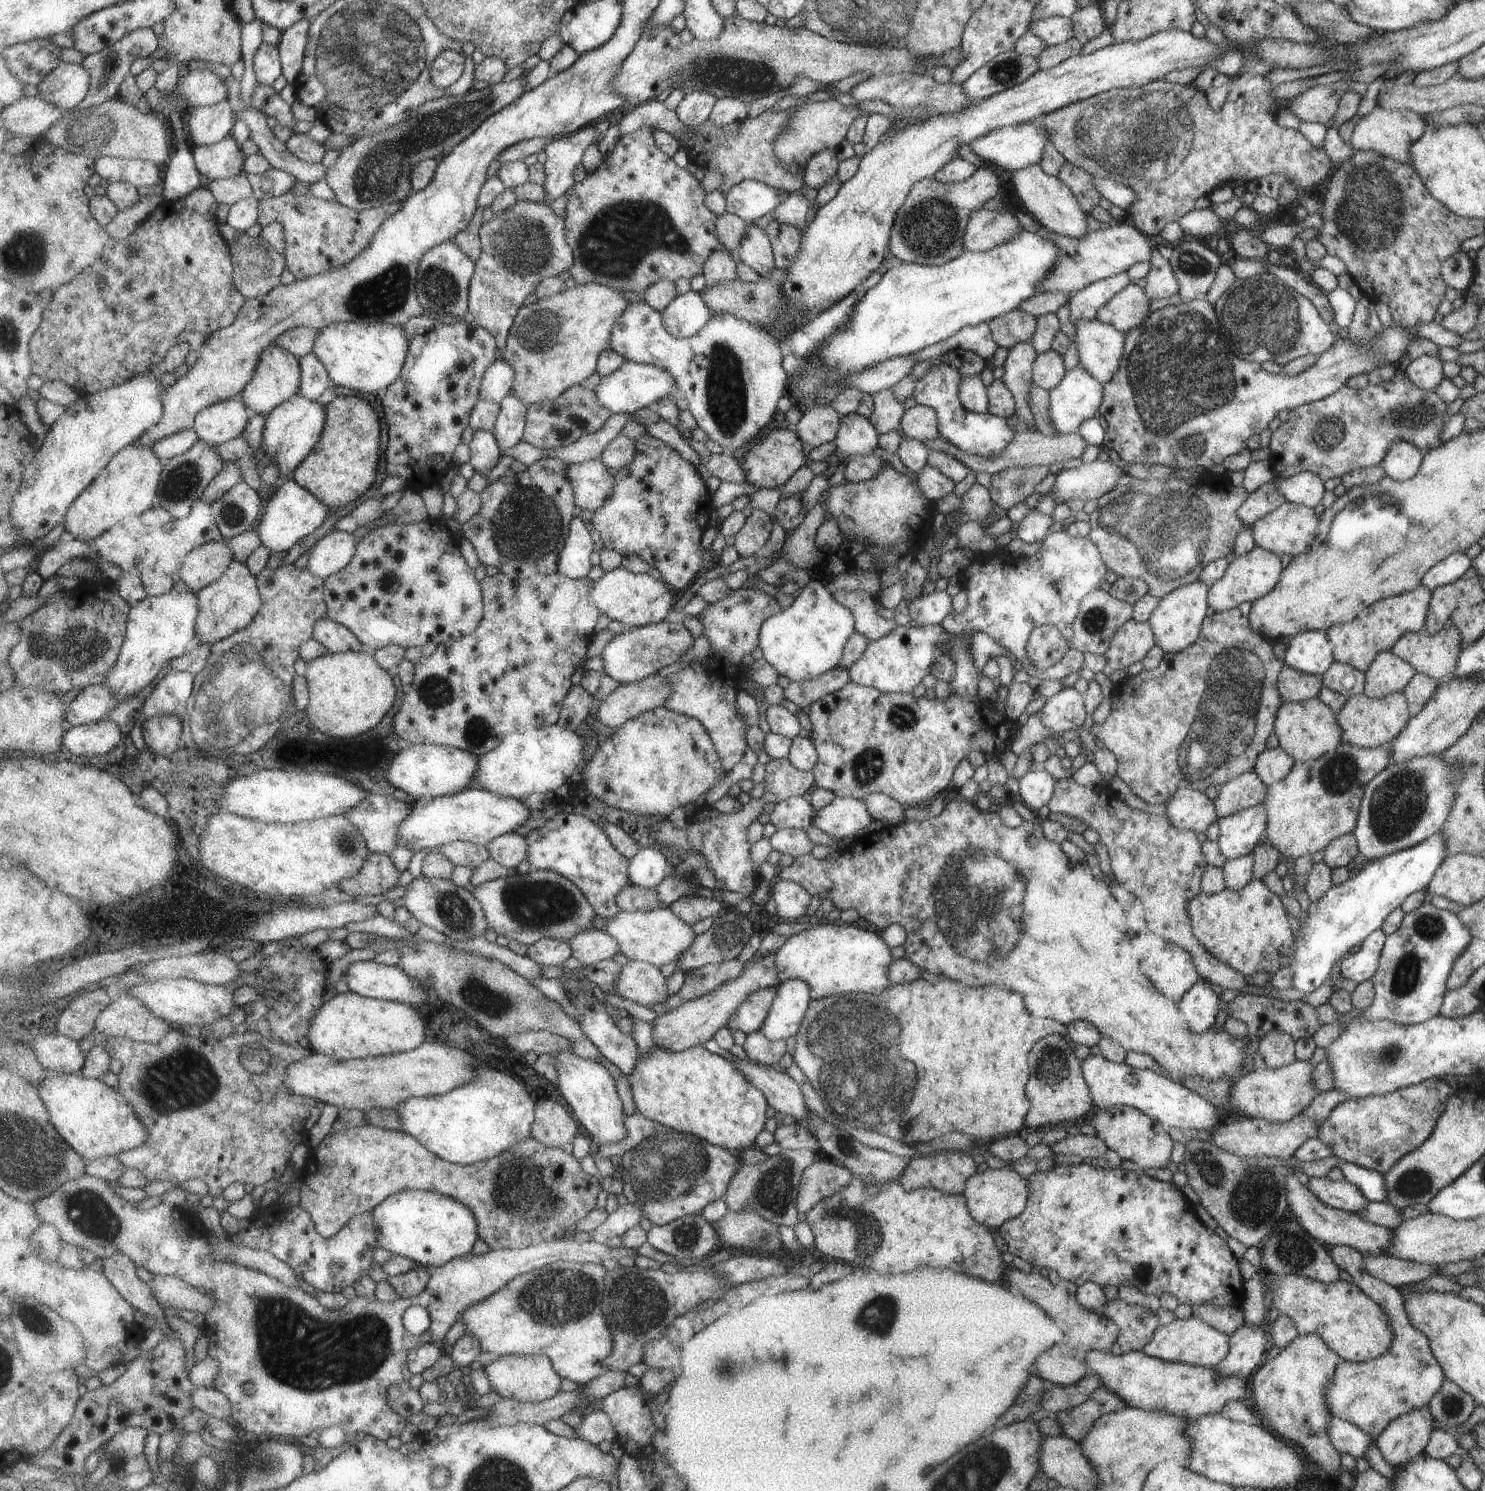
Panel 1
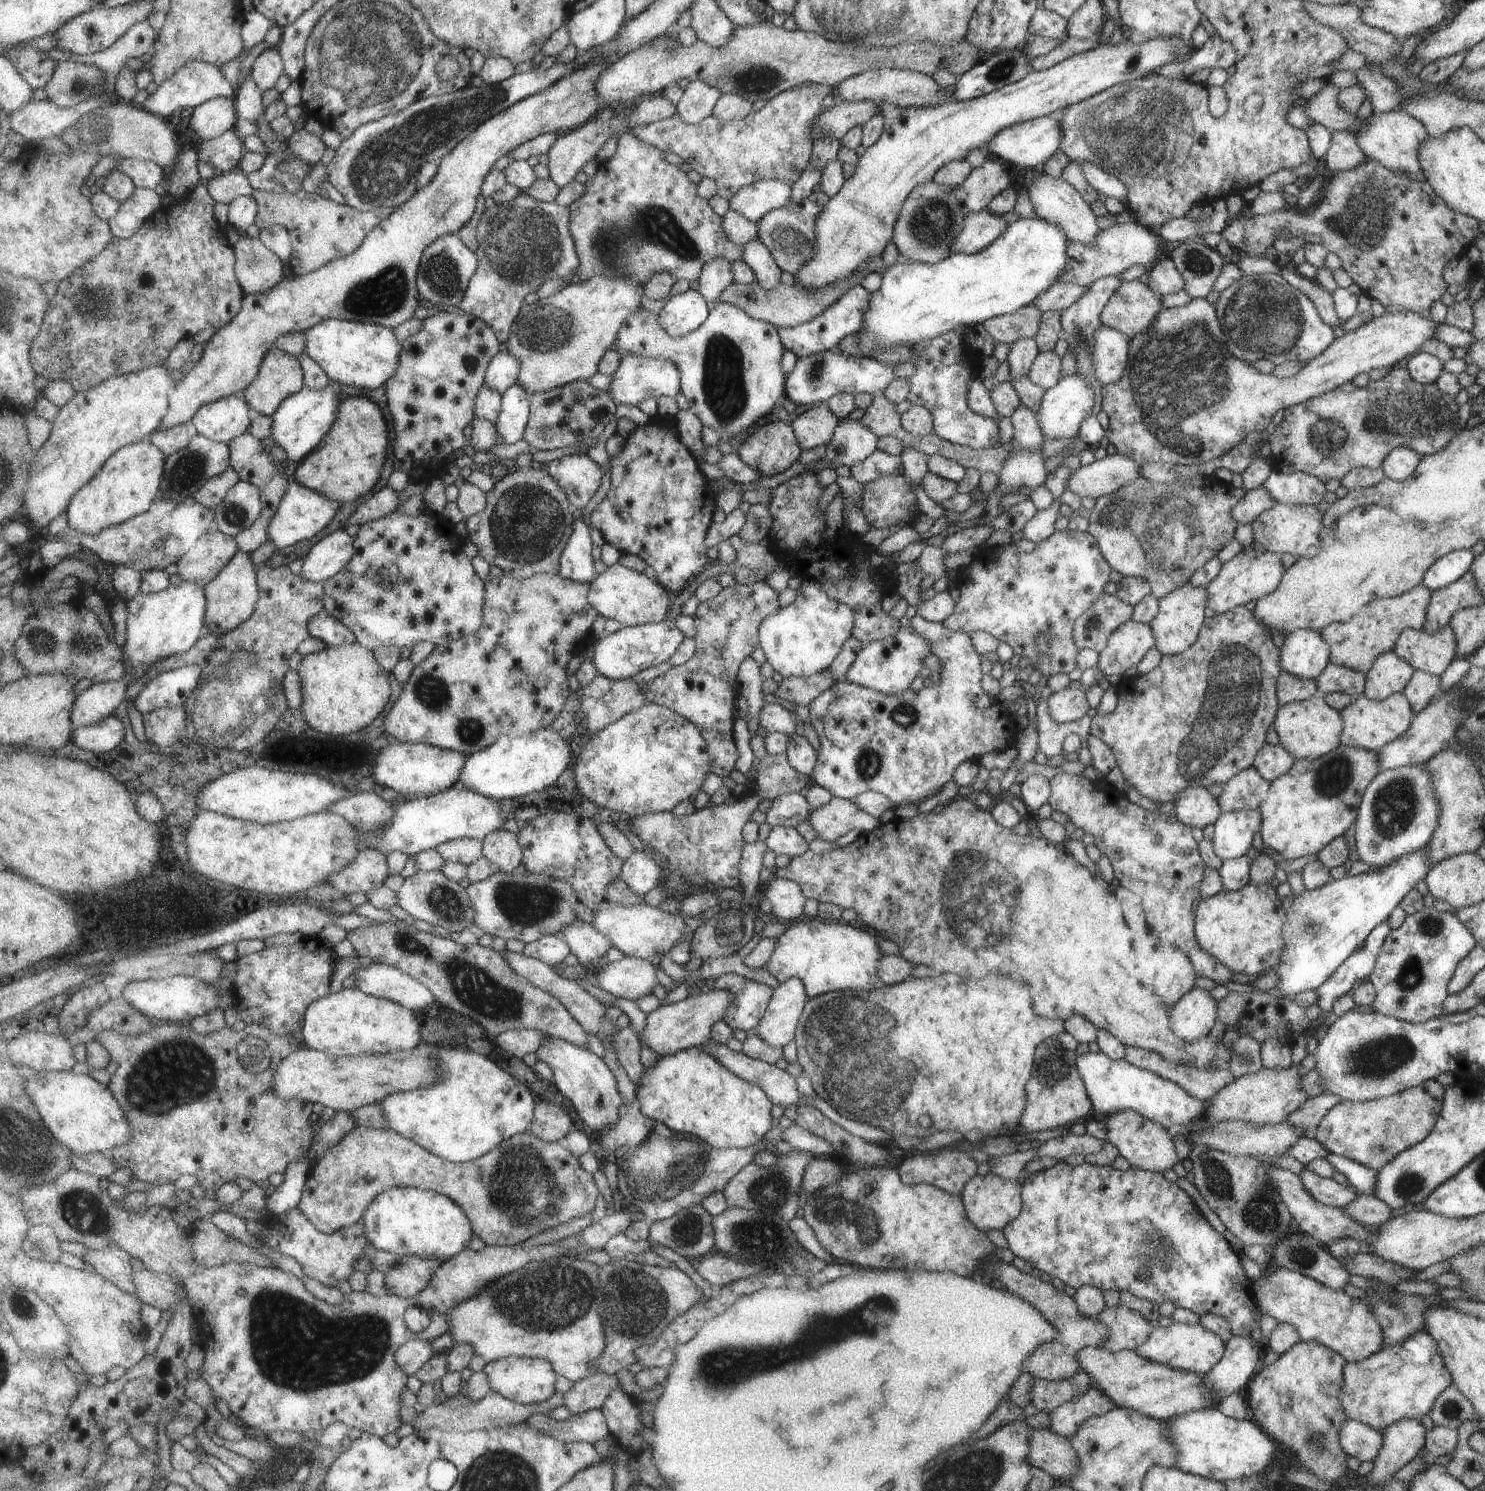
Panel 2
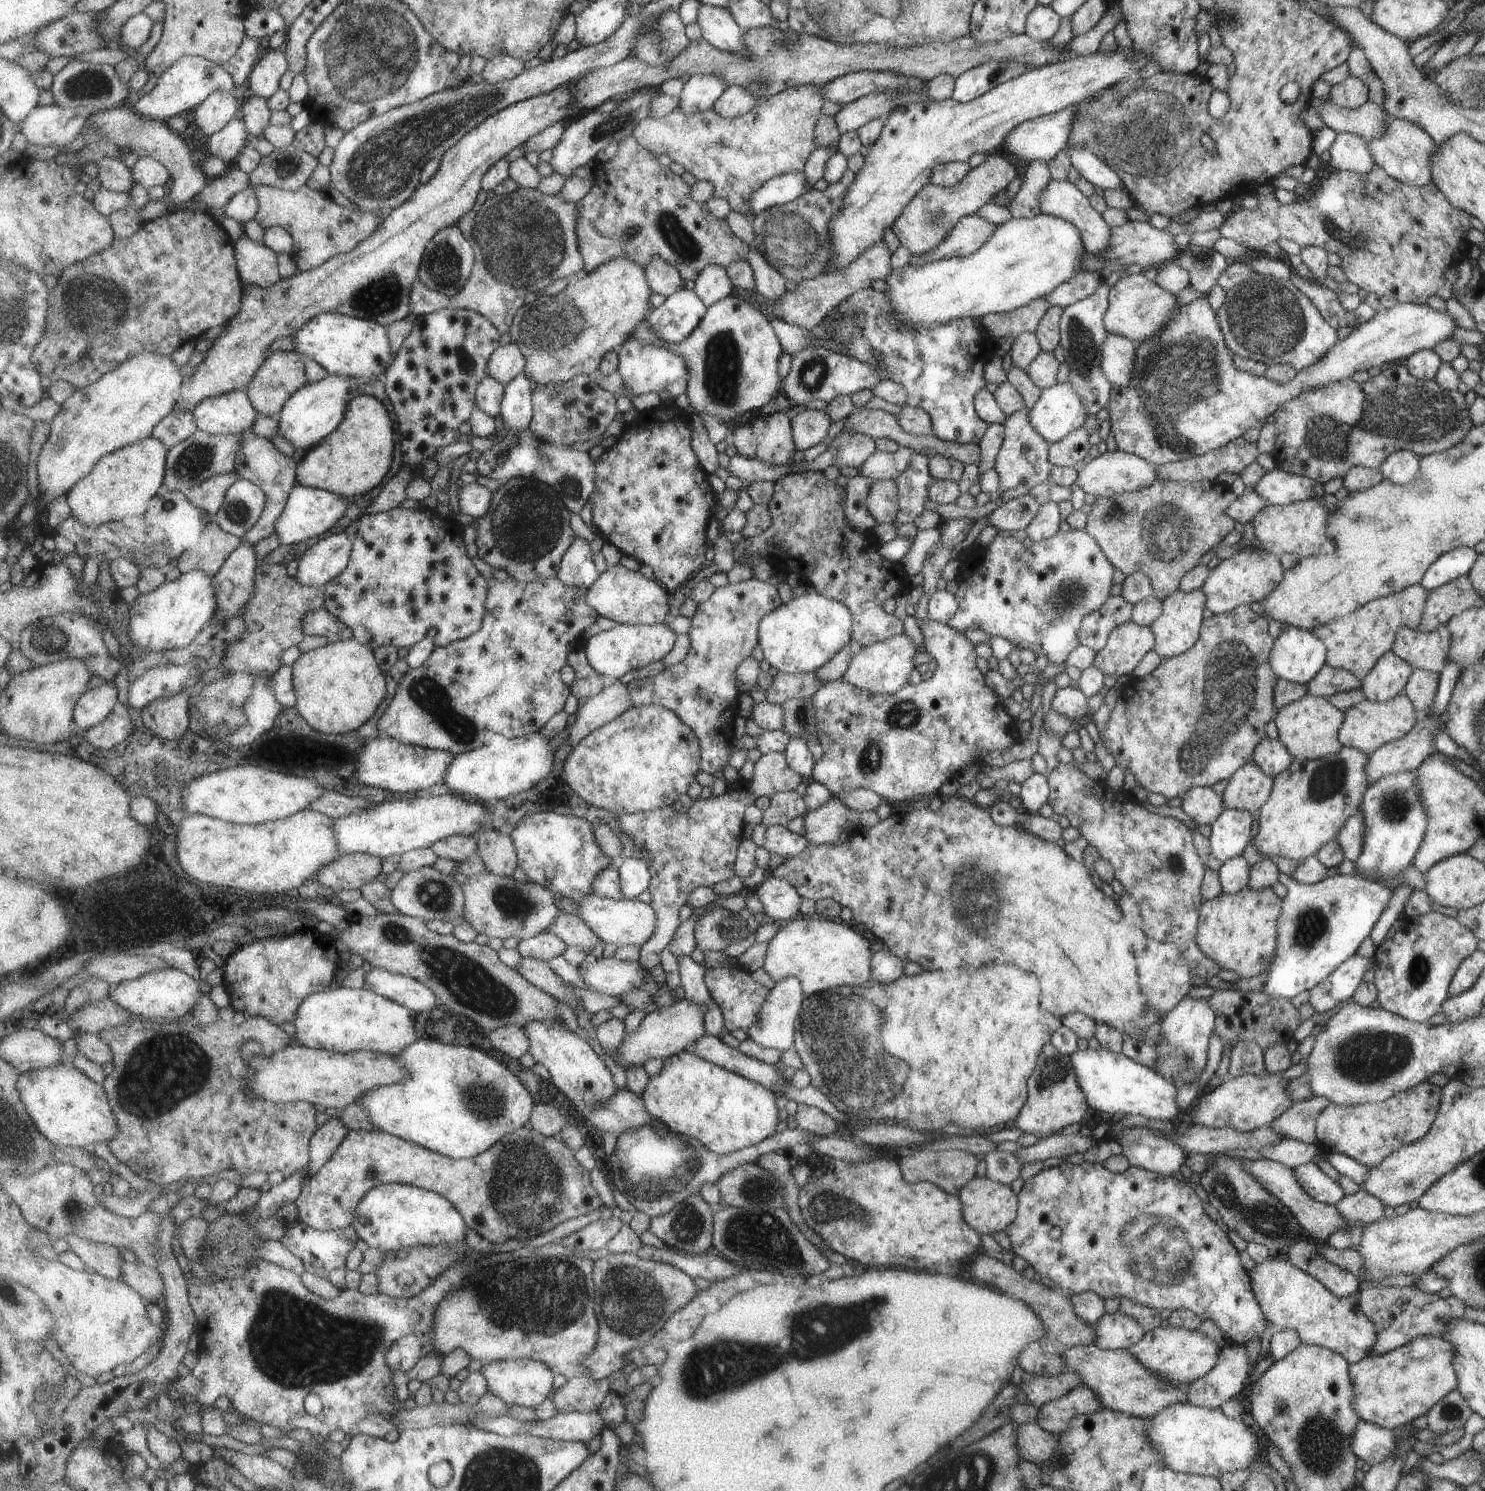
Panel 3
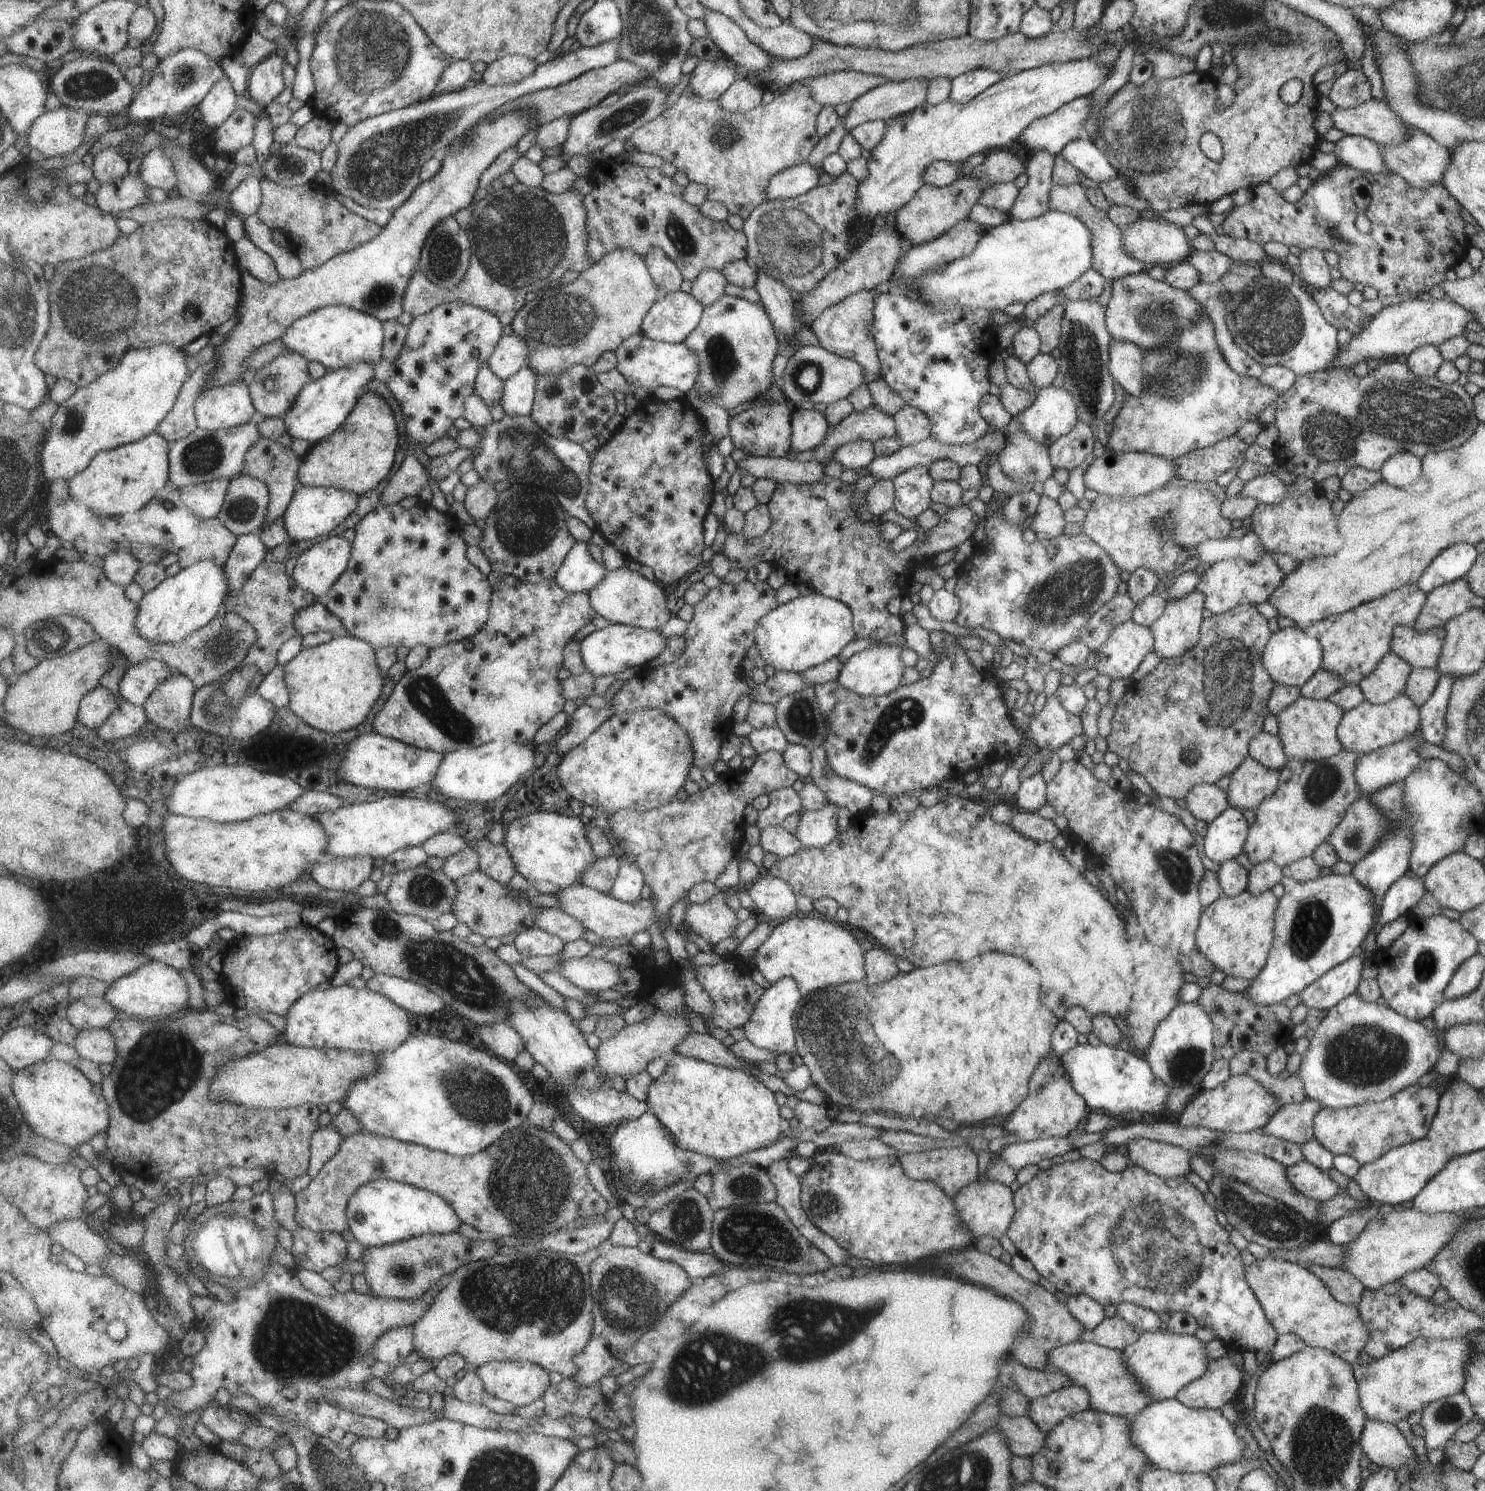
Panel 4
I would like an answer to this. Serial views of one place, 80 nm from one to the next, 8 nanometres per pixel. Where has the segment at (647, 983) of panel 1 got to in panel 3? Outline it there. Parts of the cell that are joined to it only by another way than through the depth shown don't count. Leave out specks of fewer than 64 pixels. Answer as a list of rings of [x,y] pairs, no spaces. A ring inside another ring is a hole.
[[[602,958],[583,967],[587,968],[577,967],[578,974],[589,988],[618,997],[631,991],[636,993],[649,978],[649,969],[640,958],[637,961]]]

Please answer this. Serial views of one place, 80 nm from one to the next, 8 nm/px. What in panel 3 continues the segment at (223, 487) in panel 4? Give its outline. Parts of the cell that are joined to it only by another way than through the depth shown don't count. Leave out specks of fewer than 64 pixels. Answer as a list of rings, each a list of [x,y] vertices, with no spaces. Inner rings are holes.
[[[236,471],[215,475],[203,484],[193,487],[186,492],[190,501],[206,510],[209,514],[216,515],[225,502],[227,491],[240,479]]]

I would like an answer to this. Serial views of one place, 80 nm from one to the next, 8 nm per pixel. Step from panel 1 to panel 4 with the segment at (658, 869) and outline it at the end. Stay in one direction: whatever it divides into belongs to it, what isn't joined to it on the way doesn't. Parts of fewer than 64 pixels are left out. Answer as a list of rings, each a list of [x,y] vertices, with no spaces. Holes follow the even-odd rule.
[[[623,856],[620,859],[620,871],[610,892],[614,898],[634,903],[641,900],[641,892],[645,888],[645,873],[634,862]]]

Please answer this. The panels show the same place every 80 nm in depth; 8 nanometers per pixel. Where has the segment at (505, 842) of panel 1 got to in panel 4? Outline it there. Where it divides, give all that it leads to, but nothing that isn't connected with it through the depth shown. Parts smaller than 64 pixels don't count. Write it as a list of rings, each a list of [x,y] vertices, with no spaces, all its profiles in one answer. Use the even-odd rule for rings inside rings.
[[[483,837],[477,846],[480,854],[479,870],[495,878],[504,885],[511,882],[511,878],[518,872],[513,855],[505,843],[493,844],[487,837]]]

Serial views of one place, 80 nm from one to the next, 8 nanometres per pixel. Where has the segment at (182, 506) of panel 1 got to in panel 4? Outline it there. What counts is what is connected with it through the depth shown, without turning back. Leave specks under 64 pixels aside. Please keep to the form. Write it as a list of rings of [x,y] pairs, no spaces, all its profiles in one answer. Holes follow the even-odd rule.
[[[256,411],[255,418],[244,425],[210,431],[197,427],[187,438],[179,439],[170,448],[170,481],[180,489],[220,478],[234,478],[244,473],[247,453],[253,449],[262,434],[258,424],[264,414]]]

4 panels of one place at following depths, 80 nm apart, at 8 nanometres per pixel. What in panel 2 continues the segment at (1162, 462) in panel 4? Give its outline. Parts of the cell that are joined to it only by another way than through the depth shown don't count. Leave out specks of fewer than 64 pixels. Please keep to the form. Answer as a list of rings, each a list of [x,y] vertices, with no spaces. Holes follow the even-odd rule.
[[[1119,453],[1105,455],[1100,460],[1071,471],[1064,488],[1080,498],[1087,496],[1096,499],[1114,493],[1126,482],[1141,477],[1138,473],[1140,466],[1141,464]]]

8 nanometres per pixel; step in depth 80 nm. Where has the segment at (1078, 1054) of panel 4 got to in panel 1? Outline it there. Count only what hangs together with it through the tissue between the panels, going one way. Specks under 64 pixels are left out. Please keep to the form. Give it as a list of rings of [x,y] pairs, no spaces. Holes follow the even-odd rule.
[[[1089,1055],[1081,1062],[1083,1078],[1086,1078],[1097,1109],[1121,1104],[1132,1106],[1162,1123],[1167,1130],[1175,1126],[1211,1132],[1222,1119],[1218,1108],[1207,1102],[1199,1093],[1190,1091],[1179,1082],[1155,1071],[1136,1069],[1124,1062],[1112,1063],[1101,1056]]]

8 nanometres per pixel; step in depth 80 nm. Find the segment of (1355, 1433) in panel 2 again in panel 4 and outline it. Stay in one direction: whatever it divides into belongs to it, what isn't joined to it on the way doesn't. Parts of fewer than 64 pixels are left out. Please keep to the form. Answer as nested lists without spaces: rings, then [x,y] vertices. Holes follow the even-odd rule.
[[[1367,1419],[1360,1436],[1361,1450],[1378,1467],[1408,1468],[1410,1474],[1418,1465],[1418,1457],[1395,1425]]]

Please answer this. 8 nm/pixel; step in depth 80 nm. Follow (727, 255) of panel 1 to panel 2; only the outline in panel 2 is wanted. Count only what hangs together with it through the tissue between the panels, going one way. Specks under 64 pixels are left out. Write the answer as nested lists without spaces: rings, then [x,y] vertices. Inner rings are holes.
[[[717,257],[705,265],[699,278],[699,290],[710,304],[717,303],[721,293],[736,280],[732,264],[726,258]]]

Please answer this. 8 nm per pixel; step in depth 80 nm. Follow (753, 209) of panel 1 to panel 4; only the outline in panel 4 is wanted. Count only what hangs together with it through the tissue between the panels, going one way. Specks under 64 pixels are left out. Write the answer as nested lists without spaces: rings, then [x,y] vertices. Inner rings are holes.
[[[807,162],[787,167],[770,178],[763,201],[792,199],[799,196],[816,186],[820,173]]]

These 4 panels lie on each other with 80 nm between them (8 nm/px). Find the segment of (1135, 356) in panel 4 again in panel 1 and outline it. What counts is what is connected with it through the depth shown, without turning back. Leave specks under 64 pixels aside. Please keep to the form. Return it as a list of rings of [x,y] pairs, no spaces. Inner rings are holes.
[[[1097,318],[1081,319],[1074,330],[1079,366],[1100,383],[1106,383],[1118,369],[1125,335]]]

